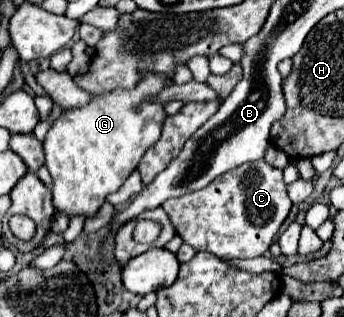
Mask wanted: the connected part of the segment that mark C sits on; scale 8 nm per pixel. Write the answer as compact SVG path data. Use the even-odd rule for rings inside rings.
M242 164L220 178L214 178L206 188L170 198L162 204L178 236L196 250L212 252L222 260L256 258L266 254L282 222L286 220L292 202L286 194L282 172L260 172L260 166Z

